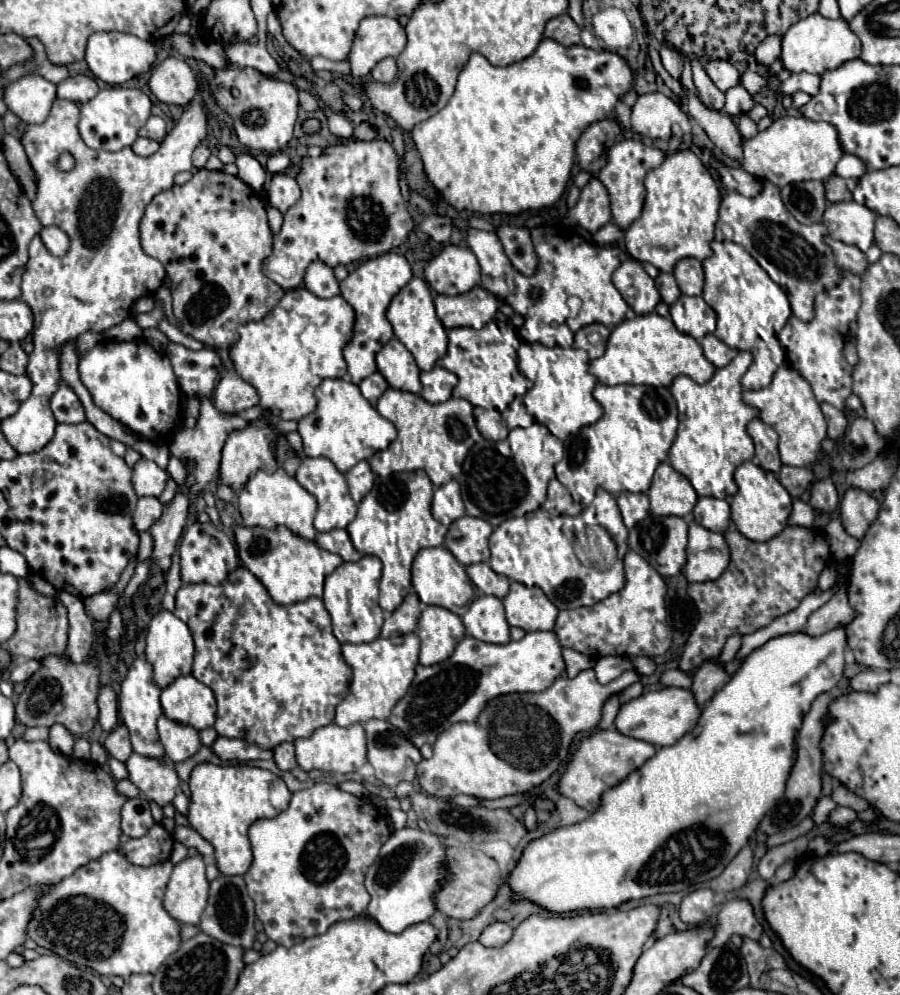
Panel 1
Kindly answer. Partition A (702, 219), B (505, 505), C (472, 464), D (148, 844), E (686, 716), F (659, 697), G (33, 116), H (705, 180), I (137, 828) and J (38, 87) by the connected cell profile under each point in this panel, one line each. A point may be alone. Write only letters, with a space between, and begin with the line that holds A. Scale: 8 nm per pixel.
A H
B C
D
E F
G J
I

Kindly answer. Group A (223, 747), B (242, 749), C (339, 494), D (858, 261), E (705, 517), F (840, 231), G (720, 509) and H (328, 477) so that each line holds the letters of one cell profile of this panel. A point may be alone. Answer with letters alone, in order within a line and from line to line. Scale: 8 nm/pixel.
A B
C H
D
E G
F

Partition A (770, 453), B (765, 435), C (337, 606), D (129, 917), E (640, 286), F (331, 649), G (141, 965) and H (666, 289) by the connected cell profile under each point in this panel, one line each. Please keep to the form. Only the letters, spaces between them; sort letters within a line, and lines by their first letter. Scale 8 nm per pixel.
A B
C
D G
E
F
H

